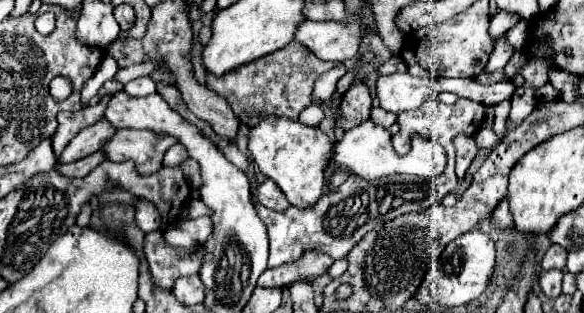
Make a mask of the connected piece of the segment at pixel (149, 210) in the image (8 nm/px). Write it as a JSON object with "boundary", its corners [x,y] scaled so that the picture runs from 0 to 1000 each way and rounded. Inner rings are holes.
{"boundary":[[[236,639],[236,652],[233,652],[233,709],[236,709],[236,728],[250,748],[271,735],[274,684],[271,684],[267,658],[250,645],[250,639]]]}

